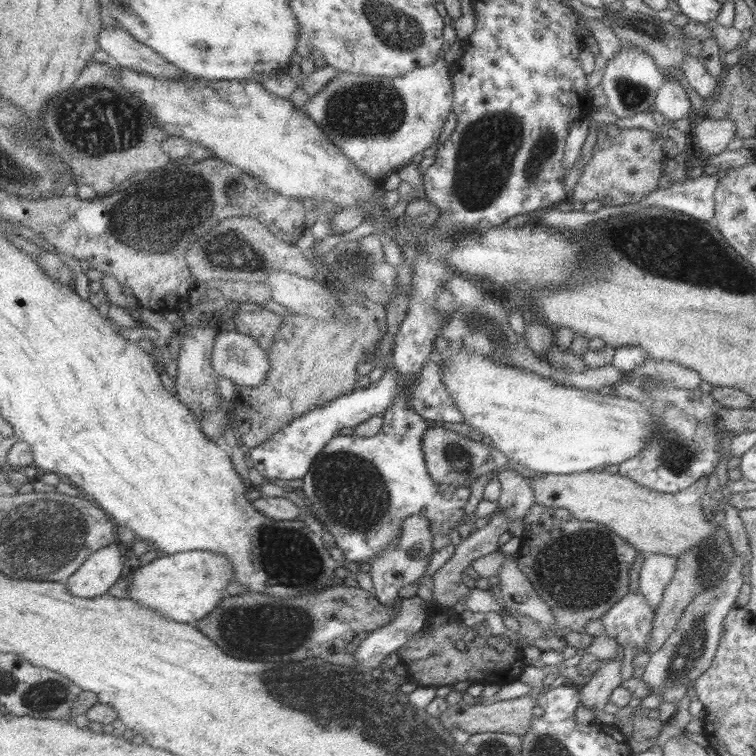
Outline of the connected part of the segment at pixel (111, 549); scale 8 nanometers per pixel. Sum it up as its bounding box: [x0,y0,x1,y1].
[66,544,127,599]

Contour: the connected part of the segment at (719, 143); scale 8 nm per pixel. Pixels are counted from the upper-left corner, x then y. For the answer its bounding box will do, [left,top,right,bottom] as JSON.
[690,116,735,160]

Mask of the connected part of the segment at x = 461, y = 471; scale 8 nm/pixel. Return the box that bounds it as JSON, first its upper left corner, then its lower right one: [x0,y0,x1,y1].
[423,425,510,488]

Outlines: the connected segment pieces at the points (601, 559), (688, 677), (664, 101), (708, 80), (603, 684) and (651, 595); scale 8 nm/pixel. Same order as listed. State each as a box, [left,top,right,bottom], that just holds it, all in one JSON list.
[[508,503,637,640],[642,556,748,704],[652,78,694,122],[681,56,719,103],[579,652,629,725],[639,554,677,609]]

